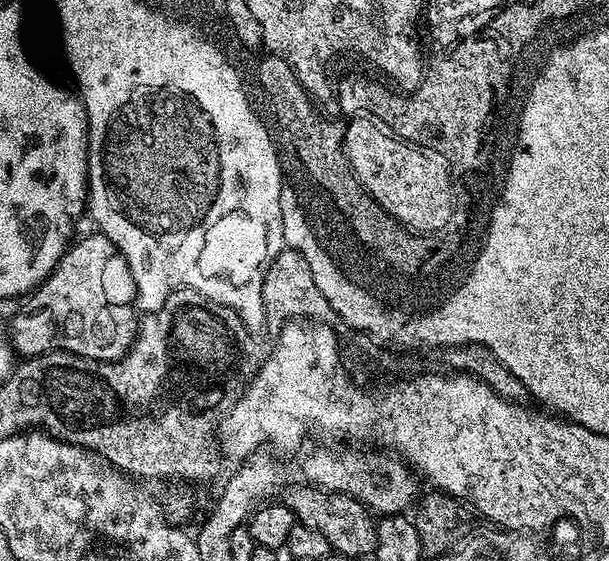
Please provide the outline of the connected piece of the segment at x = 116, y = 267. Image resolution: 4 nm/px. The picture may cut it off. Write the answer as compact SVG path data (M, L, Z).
M92 230L89 236L78 240L10 320L12 347L21 357L73 352L91 360L120 360L136 342L136 283L126 258L99 230Z

